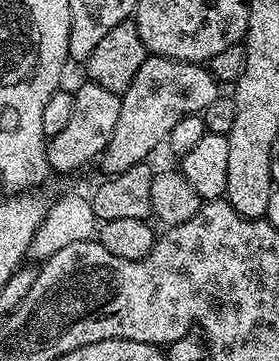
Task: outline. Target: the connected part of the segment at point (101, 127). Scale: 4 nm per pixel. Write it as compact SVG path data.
M84 84L73 93L73 110L67 127L63 127L59 135L50 137L45 142L47 163L54 174L73 173L76 169L83 168L88 161L96 162L115 131L115 123L119 123L120 96L107 91L107 87Z

